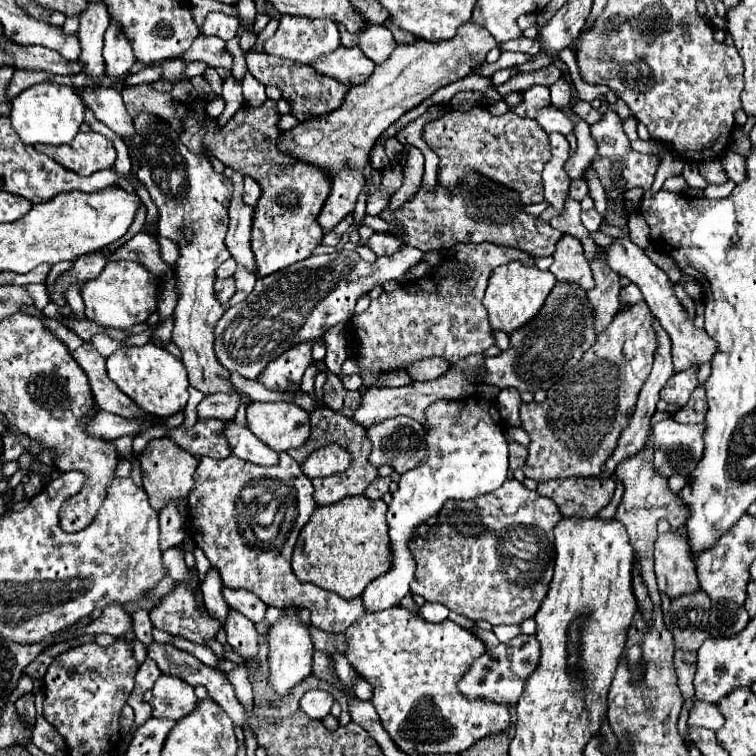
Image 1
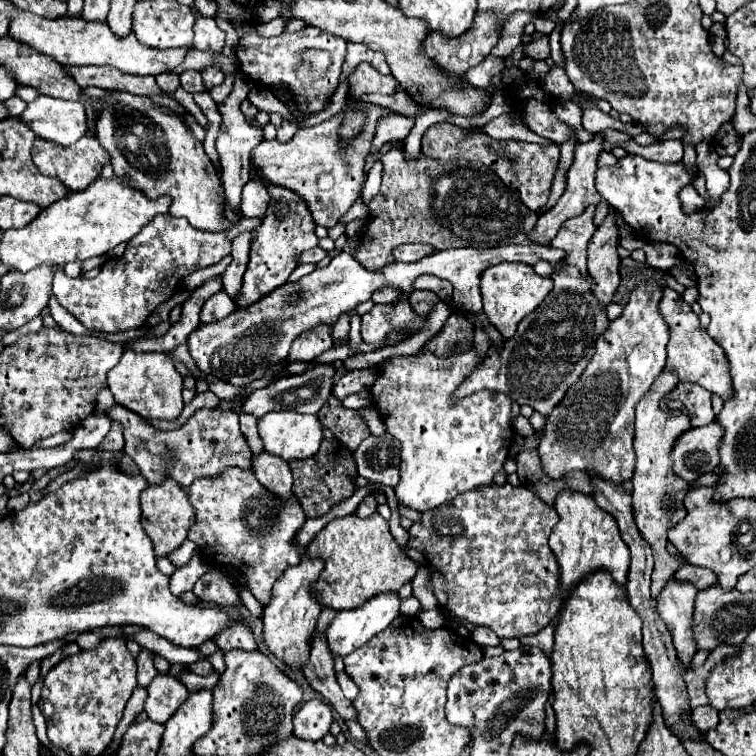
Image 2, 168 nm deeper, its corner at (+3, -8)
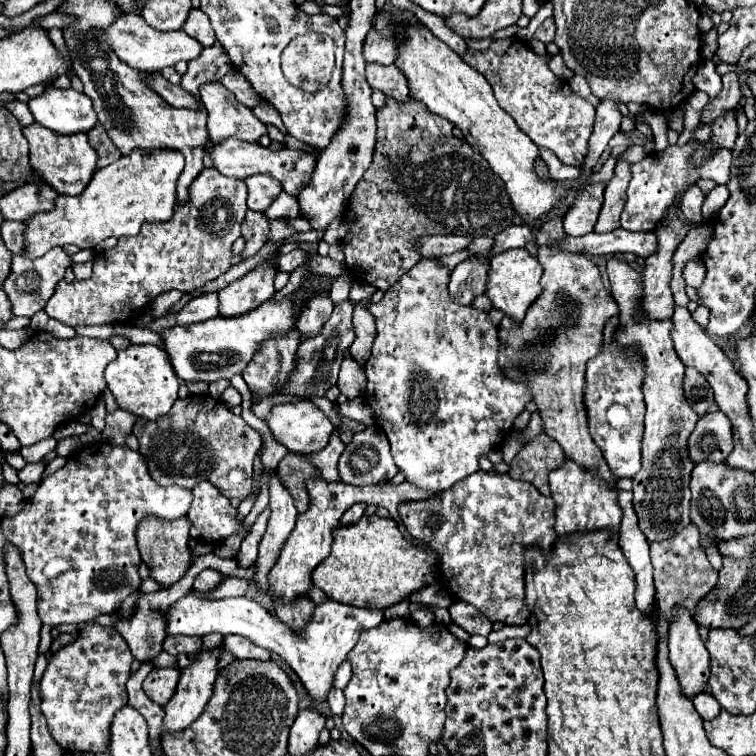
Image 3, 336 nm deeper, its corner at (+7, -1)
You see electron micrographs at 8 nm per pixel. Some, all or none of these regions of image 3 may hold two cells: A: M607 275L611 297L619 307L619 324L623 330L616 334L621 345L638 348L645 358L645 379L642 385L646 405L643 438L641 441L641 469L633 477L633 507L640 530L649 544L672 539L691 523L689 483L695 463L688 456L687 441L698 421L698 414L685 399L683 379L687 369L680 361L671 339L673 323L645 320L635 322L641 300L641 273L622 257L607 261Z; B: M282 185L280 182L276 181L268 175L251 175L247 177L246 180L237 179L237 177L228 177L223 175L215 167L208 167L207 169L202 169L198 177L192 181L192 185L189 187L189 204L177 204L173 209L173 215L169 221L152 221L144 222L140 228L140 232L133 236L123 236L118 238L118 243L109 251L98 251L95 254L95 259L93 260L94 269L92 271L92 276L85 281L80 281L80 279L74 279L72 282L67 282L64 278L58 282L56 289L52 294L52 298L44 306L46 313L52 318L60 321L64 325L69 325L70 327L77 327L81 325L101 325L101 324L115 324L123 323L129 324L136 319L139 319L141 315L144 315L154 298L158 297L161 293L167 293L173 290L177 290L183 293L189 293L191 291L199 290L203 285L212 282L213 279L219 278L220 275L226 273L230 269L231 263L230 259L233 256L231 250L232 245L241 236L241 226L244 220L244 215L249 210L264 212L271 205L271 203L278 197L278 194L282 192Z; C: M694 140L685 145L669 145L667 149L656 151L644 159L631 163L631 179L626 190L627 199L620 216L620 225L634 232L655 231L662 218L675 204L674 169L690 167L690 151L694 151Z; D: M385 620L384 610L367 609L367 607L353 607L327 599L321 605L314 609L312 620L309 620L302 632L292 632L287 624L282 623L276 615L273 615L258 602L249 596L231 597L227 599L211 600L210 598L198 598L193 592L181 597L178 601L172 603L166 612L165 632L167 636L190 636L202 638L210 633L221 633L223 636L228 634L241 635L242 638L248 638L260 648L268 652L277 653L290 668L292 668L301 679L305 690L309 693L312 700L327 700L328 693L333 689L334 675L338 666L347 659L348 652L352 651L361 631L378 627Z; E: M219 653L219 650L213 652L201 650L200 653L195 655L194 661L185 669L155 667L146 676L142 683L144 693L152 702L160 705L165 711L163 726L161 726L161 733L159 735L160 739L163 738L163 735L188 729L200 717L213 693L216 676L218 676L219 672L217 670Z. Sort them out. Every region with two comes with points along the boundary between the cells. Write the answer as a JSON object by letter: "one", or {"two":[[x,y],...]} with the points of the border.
{"A":"one","B":{"two":[[245,180],[246,205],[249,209]]},"C":"one","D":"one","E":{"two":[[181,670],[175,691],[164,707]]}}

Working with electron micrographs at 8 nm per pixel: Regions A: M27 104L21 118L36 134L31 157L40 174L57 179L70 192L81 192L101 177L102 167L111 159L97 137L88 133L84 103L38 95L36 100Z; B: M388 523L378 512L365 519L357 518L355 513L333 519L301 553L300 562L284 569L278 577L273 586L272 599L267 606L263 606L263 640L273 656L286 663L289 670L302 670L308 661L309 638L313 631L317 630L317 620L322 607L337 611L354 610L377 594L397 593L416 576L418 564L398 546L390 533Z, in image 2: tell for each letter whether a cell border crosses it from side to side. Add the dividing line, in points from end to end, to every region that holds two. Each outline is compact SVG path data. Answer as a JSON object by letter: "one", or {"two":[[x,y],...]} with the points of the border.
{"A":{"two":[[88,133],[69,145],[59,145],[36,137]]},"B":{"two":[[303,552],[323,560],[323,568],[313,589],[323,606]]}}

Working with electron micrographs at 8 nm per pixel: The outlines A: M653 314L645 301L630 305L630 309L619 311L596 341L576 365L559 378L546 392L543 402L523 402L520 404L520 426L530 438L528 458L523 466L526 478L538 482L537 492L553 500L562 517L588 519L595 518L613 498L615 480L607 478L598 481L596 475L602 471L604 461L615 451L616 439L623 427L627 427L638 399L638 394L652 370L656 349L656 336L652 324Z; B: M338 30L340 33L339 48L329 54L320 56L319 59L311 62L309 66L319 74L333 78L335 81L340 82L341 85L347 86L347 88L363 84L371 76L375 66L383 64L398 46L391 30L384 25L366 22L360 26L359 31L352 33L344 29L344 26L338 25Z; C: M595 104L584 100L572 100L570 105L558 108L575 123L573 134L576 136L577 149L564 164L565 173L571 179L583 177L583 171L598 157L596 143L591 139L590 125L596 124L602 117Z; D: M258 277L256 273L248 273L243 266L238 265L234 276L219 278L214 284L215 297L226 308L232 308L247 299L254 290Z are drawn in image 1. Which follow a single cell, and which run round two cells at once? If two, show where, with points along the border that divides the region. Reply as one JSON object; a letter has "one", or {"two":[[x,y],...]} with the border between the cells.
{"A":{"two":[[595,477],[555,478],[539,483]]},"B":{"two":[[340,45],[358,47],[376,64]]},"C":{"two":[[570,105],[579,116],[590,124]]},"D":{"two":[[234,276],[235,291],[225,306]]}}

